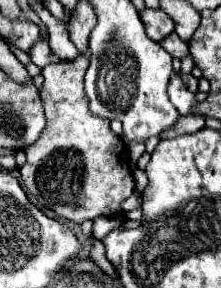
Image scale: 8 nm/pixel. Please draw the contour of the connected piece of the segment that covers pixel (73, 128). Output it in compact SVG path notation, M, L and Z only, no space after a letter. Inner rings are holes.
M83 55L75 61L61 61L43 67L45 83L41 99L47 125L41 137L23 149L27 153L27 163L19 169L35 203L73 223L123 215L121 203L135 191L127 145L109 129L109 121L89 113L83 91L87 67L89 61Z

